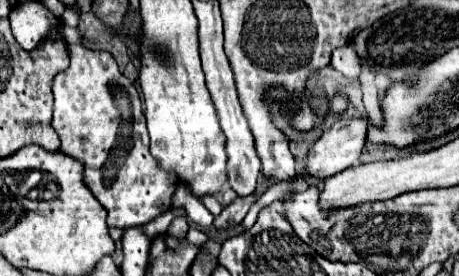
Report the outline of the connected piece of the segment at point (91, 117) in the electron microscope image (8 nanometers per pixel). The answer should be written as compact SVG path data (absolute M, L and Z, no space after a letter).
M70 45L70 65L68 69L60 71L52 81L54 93L54 117L52 127L60 135L60 151L80 159L86 163L86 185L92 189L94 197L108 211L108 225L130 229L142 227L154 221L158 215L172 209L172 195L178 187L176 175L172 171L164 171L156 159L152 159L148 151L148 131L146 119L140 105L140 95L130 79L126 79L116 59L108 51L92 51L84 49L82 45Z

